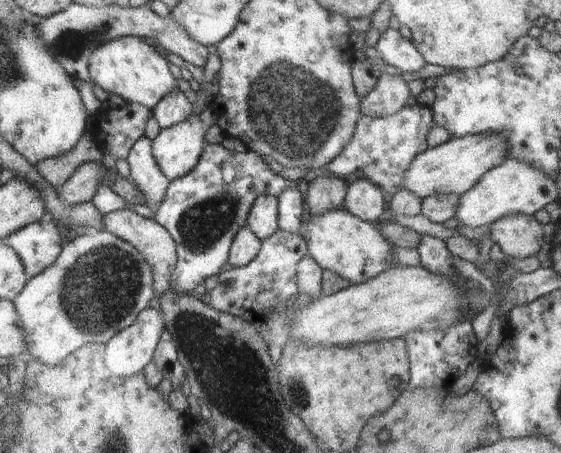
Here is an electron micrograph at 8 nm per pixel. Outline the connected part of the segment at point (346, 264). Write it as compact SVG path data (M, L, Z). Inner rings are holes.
M345 208L327 210L312 215L303 222L302 234L308 252L322 268L344 277L350 284L363 283L393 267L389 240L370 224L354 216Z

